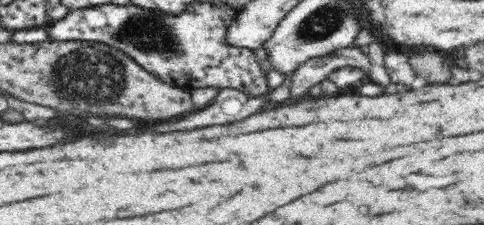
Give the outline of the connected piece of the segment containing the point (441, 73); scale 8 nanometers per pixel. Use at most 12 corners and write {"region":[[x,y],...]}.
{"region":[[429,51],[408,56],[416,75],[428,83],[448,83],[451,64]]}

